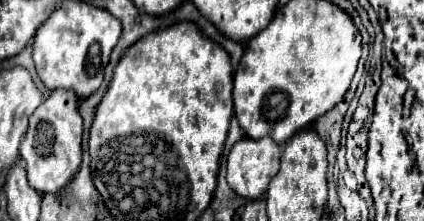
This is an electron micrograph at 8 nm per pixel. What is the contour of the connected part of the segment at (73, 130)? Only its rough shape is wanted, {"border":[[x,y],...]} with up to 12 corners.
{"border":[[55,89],[29,117],[29,185],[59,193],[81,165],[83,119]]}

